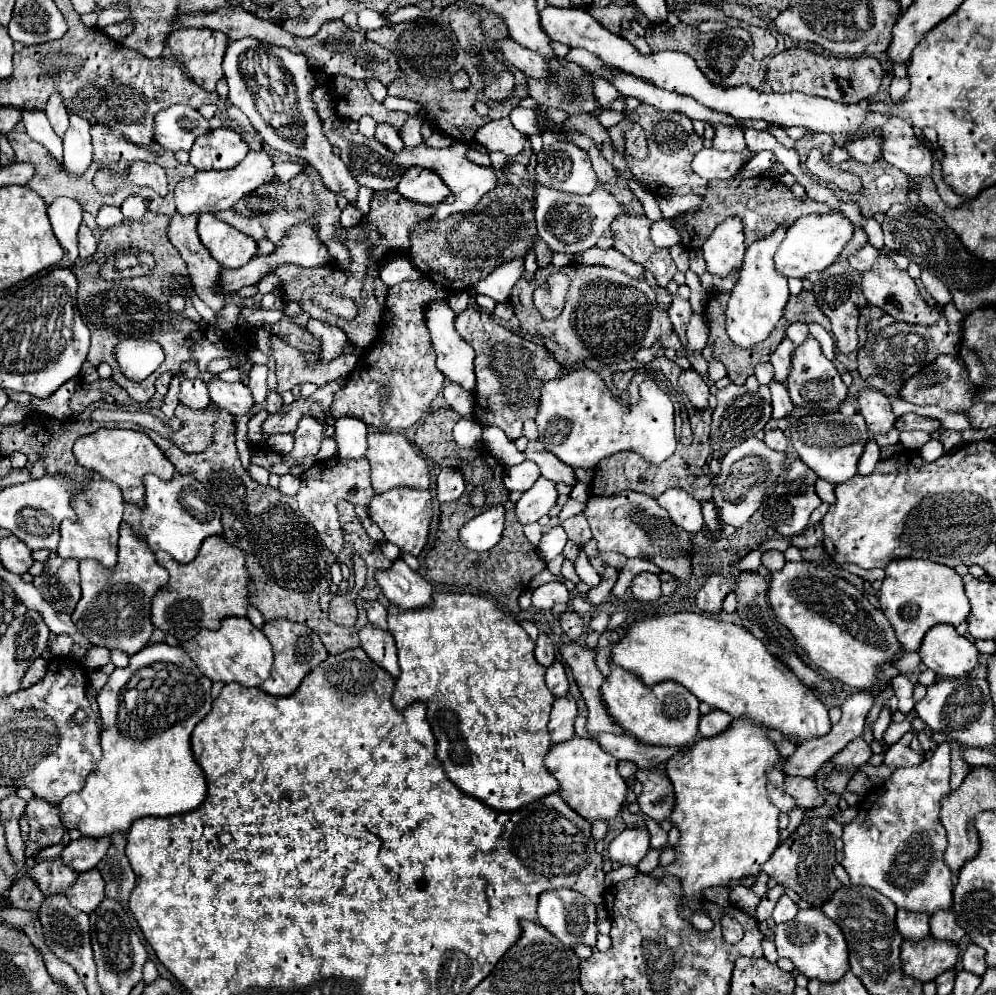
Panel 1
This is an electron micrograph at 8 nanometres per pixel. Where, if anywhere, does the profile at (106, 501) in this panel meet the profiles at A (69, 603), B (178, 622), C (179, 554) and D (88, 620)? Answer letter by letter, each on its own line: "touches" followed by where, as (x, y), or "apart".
A: touches (67, 558)
B: apart
C: touches (123, 512)
D: touches (117, 553)

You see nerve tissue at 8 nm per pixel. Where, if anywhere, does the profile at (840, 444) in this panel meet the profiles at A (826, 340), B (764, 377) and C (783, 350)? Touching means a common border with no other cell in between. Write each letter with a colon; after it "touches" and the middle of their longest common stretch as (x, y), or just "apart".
A: apart
B: apart
C: apart

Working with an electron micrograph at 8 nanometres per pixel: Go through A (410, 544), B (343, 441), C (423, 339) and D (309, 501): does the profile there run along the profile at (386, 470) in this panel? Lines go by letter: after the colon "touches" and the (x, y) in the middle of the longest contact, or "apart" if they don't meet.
A: touches (403, 487)
B: touches (366, 443)
C: touches (384, 430)
D: touches (369, 475)

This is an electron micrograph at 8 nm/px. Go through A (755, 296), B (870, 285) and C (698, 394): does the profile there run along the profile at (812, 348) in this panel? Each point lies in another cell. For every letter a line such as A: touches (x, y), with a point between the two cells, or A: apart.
A: apart
B: apart
C: apart

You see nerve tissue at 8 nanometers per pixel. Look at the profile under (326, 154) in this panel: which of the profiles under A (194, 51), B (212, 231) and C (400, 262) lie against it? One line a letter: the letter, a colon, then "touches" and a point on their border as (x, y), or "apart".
A: touches (223, 58)
B: apart
C: apart

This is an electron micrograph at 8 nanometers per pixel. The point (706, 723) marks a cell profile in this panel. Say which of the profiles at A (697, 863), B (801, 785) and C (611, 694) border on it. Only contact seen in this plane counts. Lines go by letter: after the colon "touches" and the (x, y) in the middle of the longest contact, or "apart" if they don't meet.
A: touches (720, 733)
B: apart
C: touches (698, 727)

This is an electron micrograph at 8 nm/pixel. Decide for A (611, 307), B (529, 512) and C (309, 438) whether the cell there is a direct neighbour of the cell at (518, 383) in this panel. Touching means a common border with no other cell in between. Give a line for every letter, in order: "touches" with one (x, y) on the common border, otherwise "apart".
A: touches (553, 357)
B: apart
C: apart

